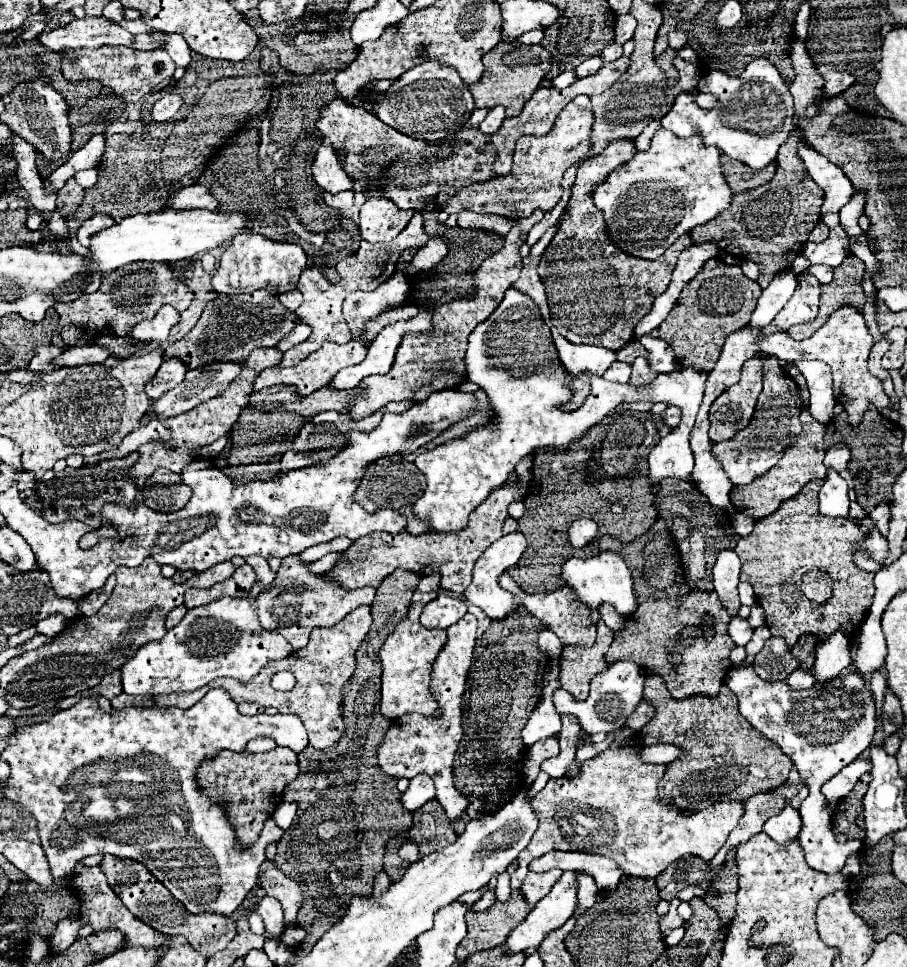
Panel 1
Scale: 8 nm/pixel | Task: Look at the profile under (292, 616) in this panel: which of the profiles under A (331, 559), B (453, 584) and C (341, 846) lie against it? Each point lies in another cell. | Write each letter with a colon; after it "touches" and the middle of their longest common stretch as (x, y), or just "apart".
A: touches (315, 573)
B: touches (344, 586)
C: touches (374, 596)

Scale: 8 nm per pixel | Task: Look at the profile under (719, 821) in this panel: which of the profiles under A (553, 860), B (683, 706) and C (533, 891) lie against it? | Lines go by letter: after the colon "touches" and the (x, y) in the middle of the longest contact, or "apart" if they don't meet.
A: touches (580, 851)
B: touches (678, 807)
C: touches (523, 879)

